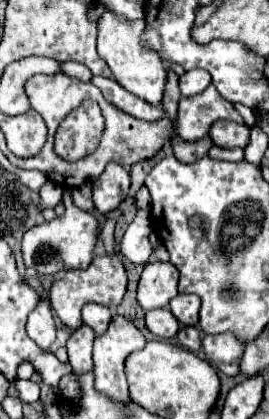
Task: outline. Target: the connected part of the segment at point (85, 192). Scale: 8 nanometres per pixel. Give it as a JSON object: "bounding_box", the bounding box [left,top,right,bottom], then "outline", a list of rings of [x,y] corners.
{"bounding_box":[73,182,95,212],"outline":[[[85,182],[85,184],[77,186],[77,188],[73,190],[73,200],[75,200],[75,204],[77,204],[79,208],[93,212],[95,206],[93,206],[93,202],[91,202],[91,182]]]}

